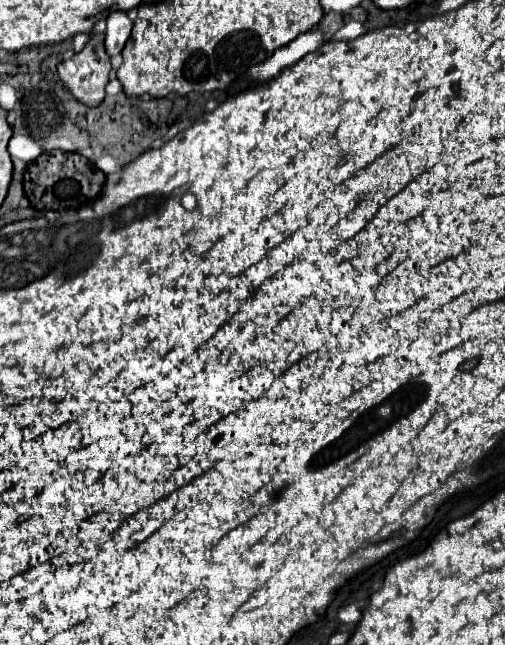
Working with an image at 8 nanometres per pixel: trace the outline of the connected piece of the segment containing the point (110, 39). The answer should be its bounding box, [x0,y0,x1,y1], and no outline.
[106,12,132,56]

